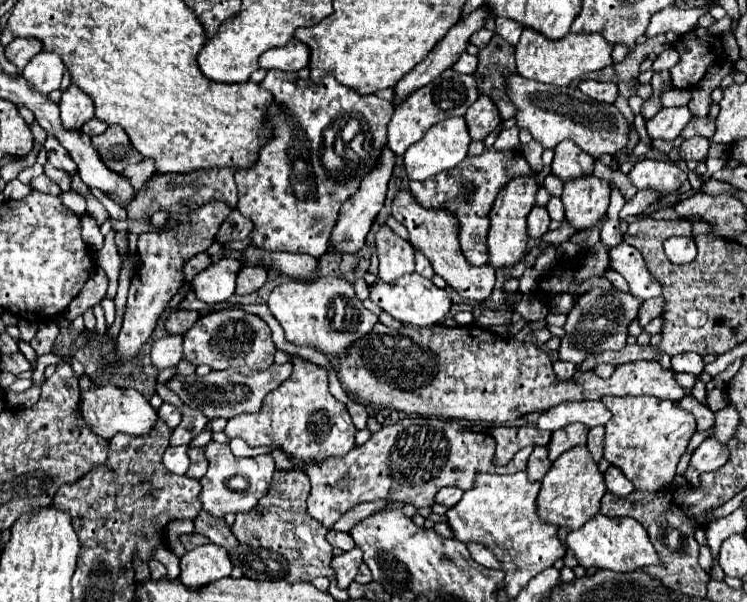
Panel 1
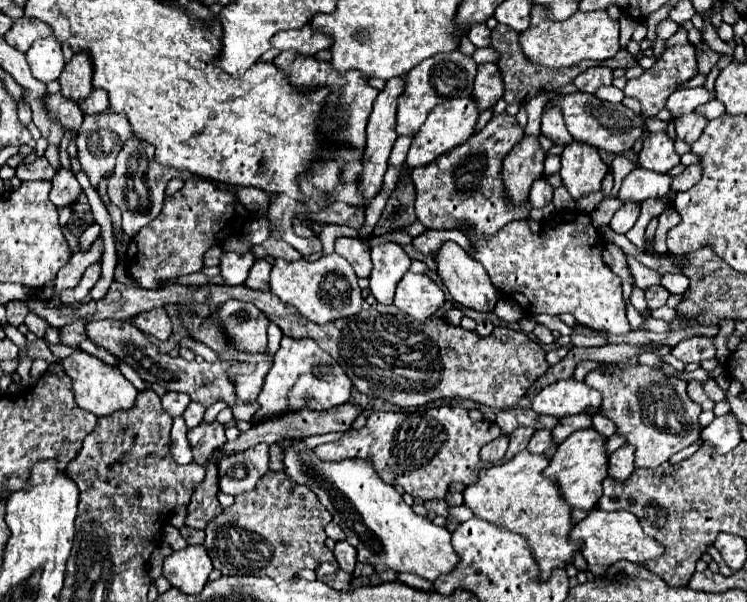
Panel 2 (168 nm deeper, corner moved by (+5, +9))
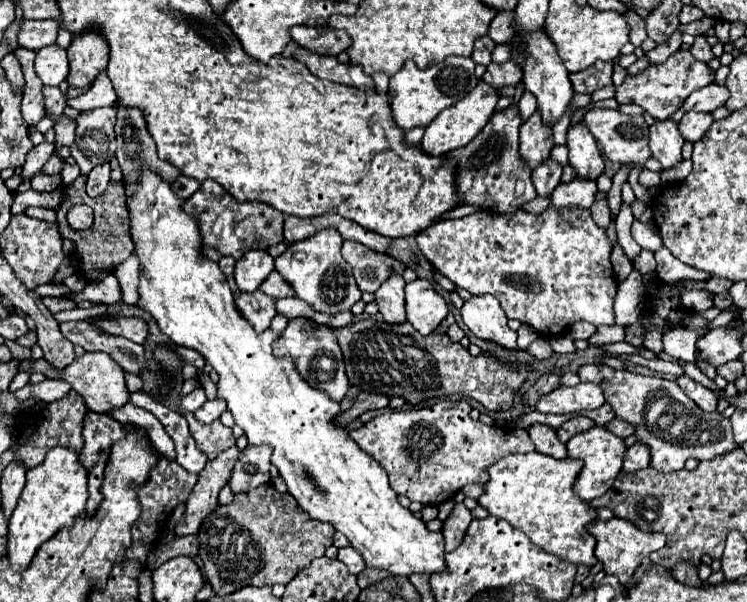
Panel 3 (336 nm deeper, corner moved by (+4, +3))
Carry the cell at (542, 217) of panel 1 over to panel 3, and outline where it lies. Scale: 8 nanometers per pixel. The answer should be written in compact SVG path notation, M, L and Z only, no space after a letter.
M551 158L533 168L533 184L539 196L551 196L551 192L559 186L563 174L563 166Z

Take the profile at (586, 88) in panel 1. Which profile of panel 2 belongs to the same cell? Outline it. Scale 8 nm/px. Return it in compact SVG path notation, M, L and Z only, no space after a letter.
M604 66L590 68L578 74L574 80L574 86L582 92L596 92L600 86L610 86L610 84L612 84L612 70Z

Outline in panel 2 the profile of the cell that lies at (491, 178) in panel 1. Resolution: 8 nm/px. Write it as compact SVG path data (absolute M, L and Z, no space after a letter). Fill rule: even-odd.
M494 116L480 132L474 132L464 144L450 150L438 160L410 170L410 178L416 188L416 216L428 230L460 230L464 224L466 232L480 238L494 236L504 224L512 220L528 218L528 212L510 208L504 198L504 184L500 178L504 156L522 140L524 132L516 124L514 116ZM484 186L490 186L490 196L482 194Z

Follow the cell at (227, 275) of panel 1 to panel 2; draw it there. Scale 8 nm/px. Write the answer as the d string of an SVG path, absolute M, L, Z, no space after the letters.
M224 252L220 256L220 276L228 286L242 284L246 280L246 270L250 270L250 264L254 264L252 254L236 254L236 252Z

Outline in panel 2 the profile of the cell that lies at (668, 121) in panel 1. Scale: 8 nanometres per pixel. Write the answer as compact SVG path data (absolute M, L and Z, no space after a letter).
M690 88L690 90L676 90L668 102L666 102L666 110L678 118L682 114L690 114L696 106L700 104L706 104L708 100L712 100L714 94L710 94L708 90L704 88Z

